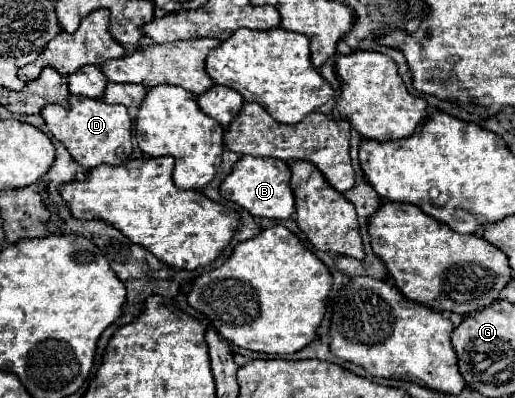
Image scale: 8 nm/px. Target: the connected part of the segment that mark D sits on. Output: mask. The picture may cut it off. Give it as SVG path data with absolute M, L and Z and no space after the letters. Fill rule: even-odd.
M71 96L69 108L63 108L59 104L49 104L41 110L41 116L47 122L49 132L65 144L69 154L77 164L83 168L93 168L99 164L123 164L129 160L133 152L131 144L131 130L133 122L125 106L121 104L107 104L103 100L95 98L83 98L83 96Z

